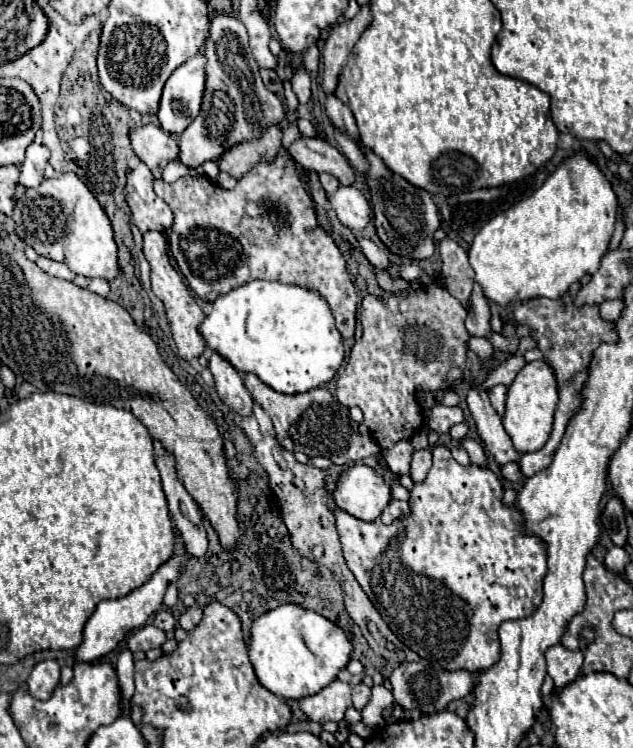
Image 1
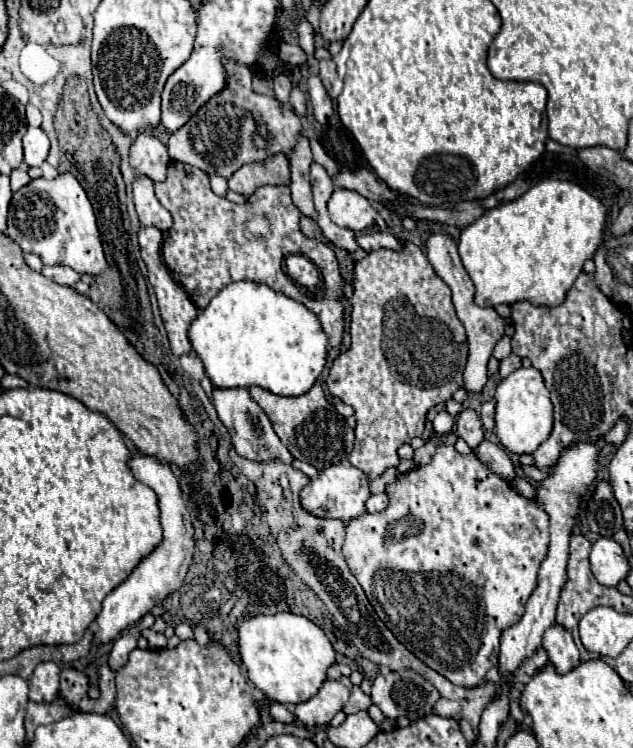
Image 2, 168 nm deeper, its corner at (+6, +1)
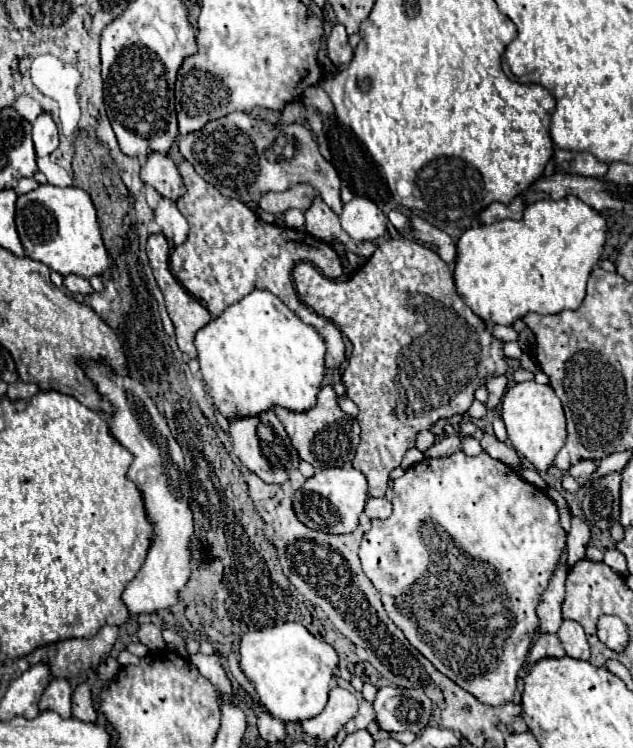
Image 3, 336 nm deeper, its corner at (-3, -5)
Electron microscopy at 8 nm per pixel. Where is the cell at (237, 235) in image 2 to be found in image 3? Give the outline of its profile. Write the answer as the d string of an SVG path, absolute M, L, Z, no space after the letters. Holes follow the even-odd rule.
M187 160L179 164L179 174L183 176L183 182L187 186L187 194L177 200L177 208L187 218L191 232L187 242L173 250L169 266L173 276L177 276L177 280L183 284L183 288L191 296L203 300L205 308L213 316L219 316L227 306L235 304L251 290L265 288L279 296L279 300L289 310L293 310L305 324L313 326L321 334L327 344L325 366L341 366L341 362L345 360L345 344L339 328L327 318L315 314L299 300L291 278L291 270L301 260L315 264L327 278L339 278L343 270L339 254L333 250L333 246L313 238L309 232L265 224L243 202L219 194L195 172L195 168Z

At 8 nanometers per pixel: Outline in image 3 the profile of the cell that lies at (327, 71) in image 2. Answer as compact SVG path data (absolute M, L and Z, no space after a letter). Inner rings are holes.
M339 22L333 24L331 34L329 34L329 38L327 38L327 54L329 54L329 60L335 62L335 66L349 64L351 58L353 58L353 48L349 46L347 30L345 30L345 26L339 24Z

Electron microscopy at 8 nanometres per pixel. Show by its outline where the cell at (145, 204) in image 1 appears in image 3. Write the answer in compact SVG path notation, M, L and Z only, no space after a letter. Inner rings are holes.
M161 198L159 206L155 210L155 220L161 226L165 238L169 240L169 244L179 246L179 244L183 244L187 240L189 224L187 224L185 216L177 210L175 202L171 202L167 198Z

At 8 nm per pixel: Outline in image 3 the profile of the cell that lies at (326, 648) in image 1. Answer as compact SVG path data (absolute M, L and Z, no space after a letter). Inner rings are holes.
M295 622L247 632L239 646L239 668L255 686L259 706L273 718L281 722L303 722L325 708L329 682L339 660L333 646L317 640L305 626Z

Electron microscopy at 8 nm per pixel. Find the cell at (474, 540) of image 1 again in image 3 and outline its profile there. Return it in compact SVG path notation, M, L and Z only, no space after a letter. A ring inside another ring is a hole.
M455 452L441 458L423 458L421 462L413 464L401 478L393 482L393 514L385 520L373 520L371 530L363 536L359 558L363 564L363 572L367 578L375 584L375 588L381 592L383 606L391 620L403 630L407 640L437 668L441 674L457 682L461 688L471 692L481 704L489 706L501 706L515 700L517 694L517 680L519 672L527 660L527 652L531 648L531 642L539 628L537 618L537 606L541 602L541 594L545 592L559 556L565 548L565 530L559 524L559 512L553 500L539 488L525 482L513 468L507 464L491 458L487 452L481 452L477 456L467 456L465 452Z

